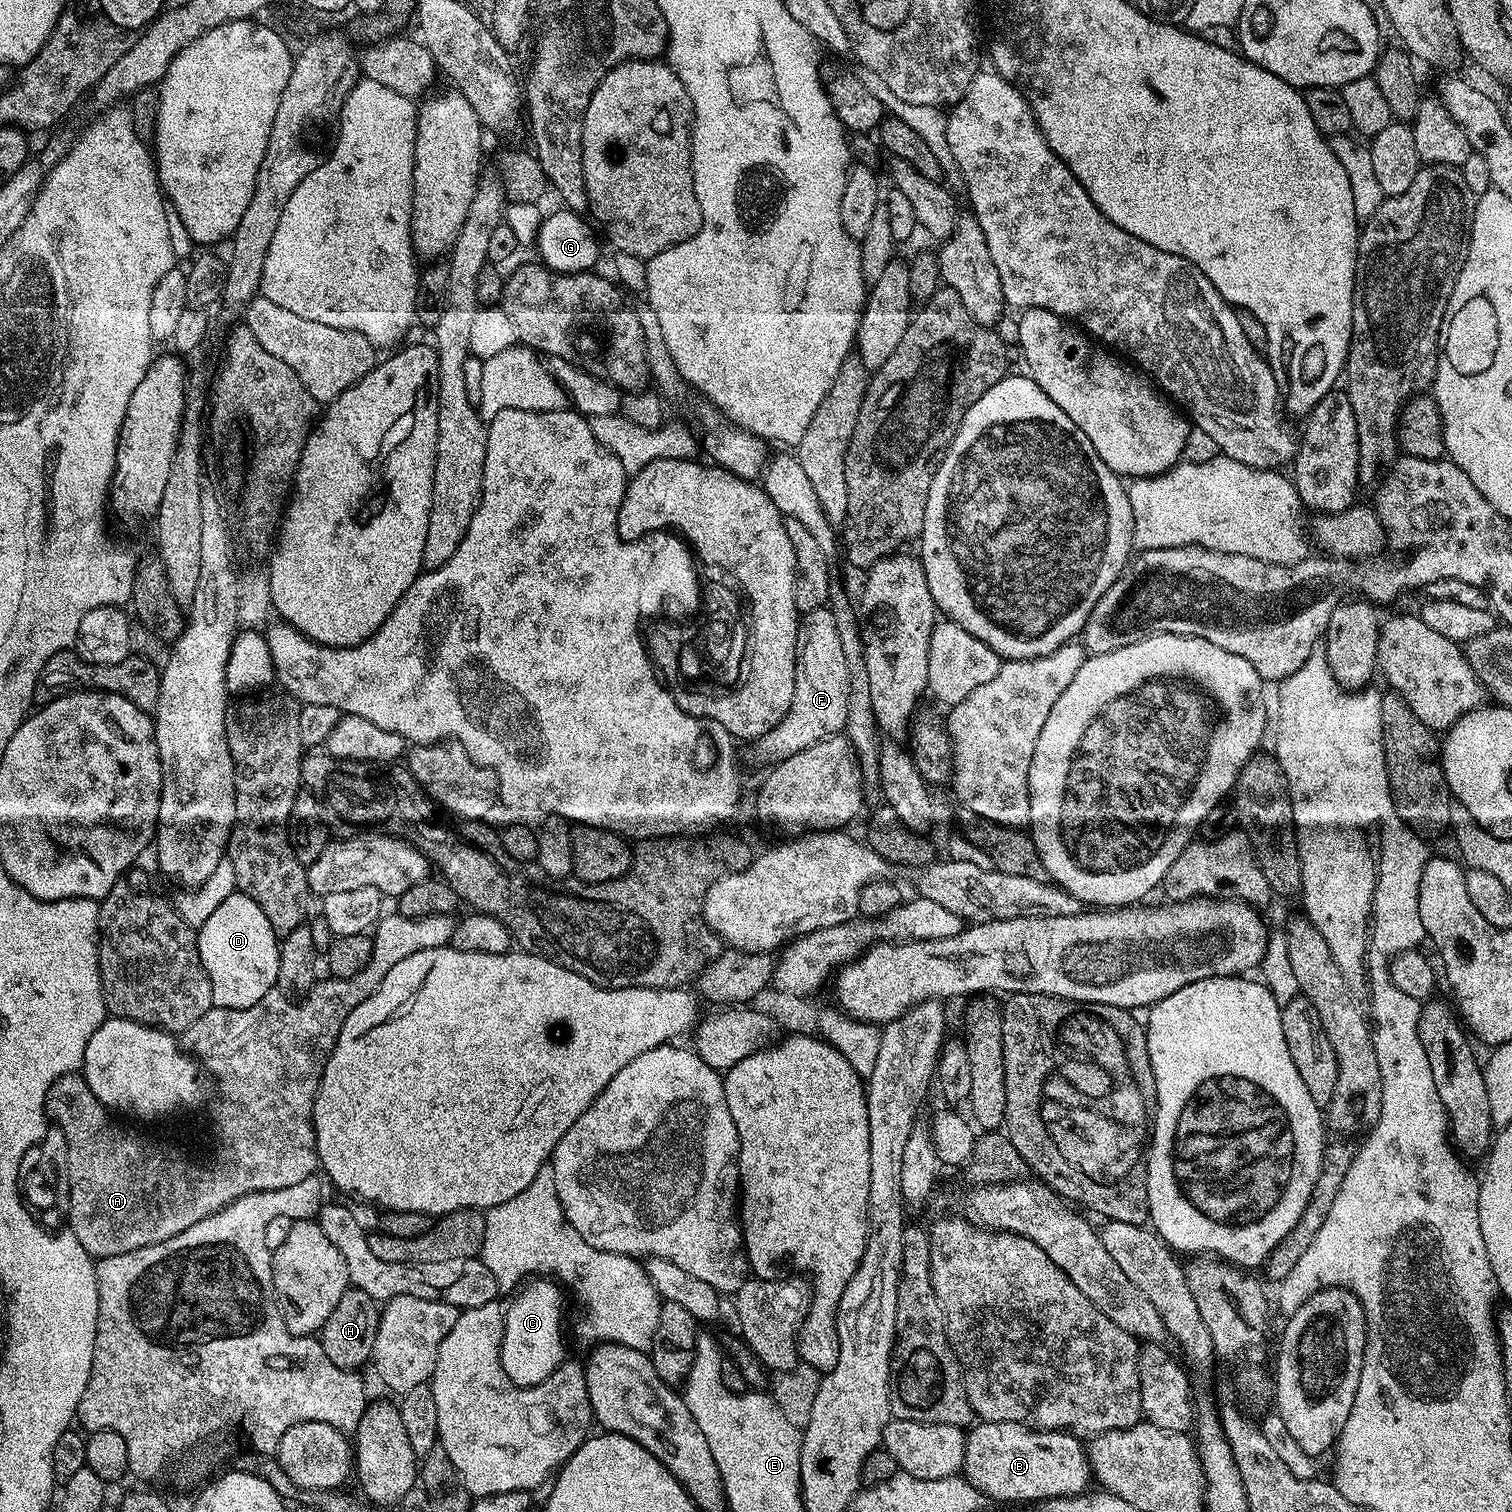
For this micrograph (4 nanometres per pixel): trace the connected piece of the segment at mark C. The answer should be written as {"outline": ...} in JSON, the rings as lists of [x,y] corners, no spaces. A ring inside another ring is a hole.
{"outline":[[[536,1278],[528,1283],[505,1311],[503,1348],[500,1351],[500,1361],[507,1377],[523,1388],[541,1384],[555,1375],[566,1358],[560,1310],[564,1302],[561,1285],[550,1278]]]}

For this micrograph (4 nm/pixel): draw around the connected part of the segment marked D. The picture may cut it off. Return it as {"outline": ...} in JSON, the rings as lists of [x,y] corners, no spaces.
{"outline":[[[235,891],[206,918],[206,922],[200,929],[196,937],[198,950],[200,951],[200,961],[206,970],[206,974],[212,983],[212,1003],[217,1008],[249,1008],[257,1004],[265,994],[273,991],[277,987],[278,978],[278,958],[280,957],[280,945],[276,932],[270,926],[270,921],[266,919],[266,914],[262,914],[262,906],[254,902],[242,891]]]}

